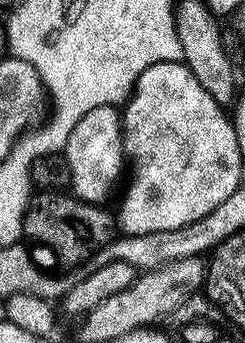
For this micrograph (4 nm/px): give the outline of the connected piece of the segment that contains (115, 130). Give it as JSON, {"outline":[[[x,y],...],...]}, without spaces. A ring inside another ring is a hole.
{"outline":[[[116,104],[100,105],[83,115],[65,133],[64,168],[67,170],[67,185],[72,196],[79,201],[104,202],[104,197],[113,193],[127,169],[127,158],[122,148],[122,114]],[[69,168],[69,169],[68,169]],[[73,188],[73,189],[72,189]]]}

